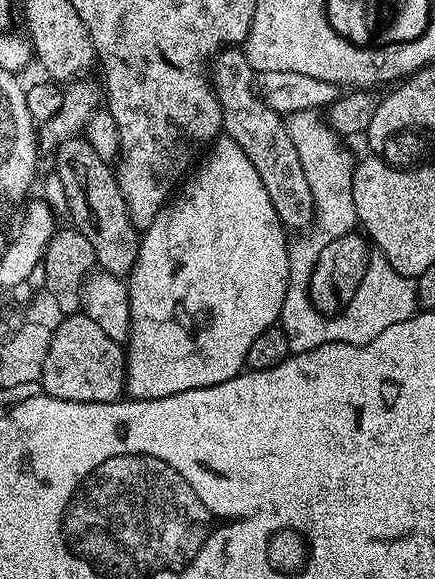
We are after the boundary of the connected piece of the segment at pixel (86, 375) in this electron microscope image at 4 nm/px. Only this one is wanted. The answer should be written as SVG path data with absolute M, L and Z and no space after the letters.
M82 312L66 315L63 323L51 332L45 368L41 368L42 393L48 398L74 402L117 402L124 397L127 384L127 356L124 347L115 342L89 316Z

